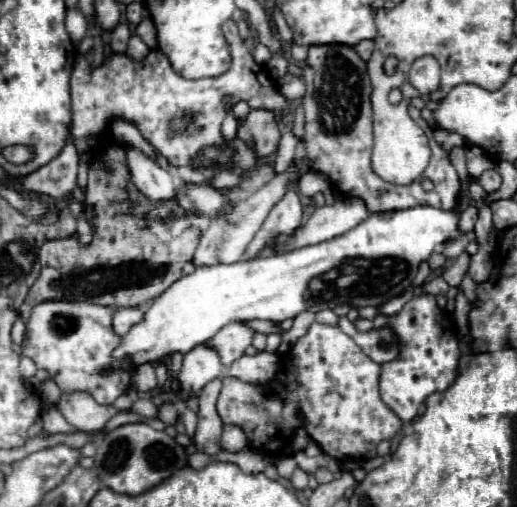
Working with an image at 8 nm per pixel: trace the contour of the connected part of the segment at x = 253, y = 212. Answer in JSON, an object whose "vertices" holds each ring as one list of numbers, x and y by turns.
{"vertices":[[294,165,290,169,286,169,282,175,272,177,260,191,256,191,254,195,250,195,248,199,236,203,226,215,216,217,216,219,194,216,192,218,193,224,198,226,202,231,202,241,200,241,198,249,196,249,194,263,198,267,202,267,202,265,218,265,218,263,236,263,236,261,242,261,248,243,252,241,252,237,256,235,256,231,264,223,264,219,268,217,270,209,282,199,284,191,286,191,286,183,290,179,298,179,298,169]]}

